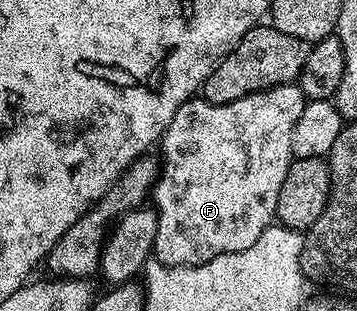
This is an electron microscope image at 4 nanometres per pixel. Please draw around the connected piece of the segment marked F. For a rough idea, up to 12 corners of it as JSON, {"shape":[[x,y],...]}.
{"shape":[[298,85],[189,98],[163,134],[154,261],[276,221]]}

